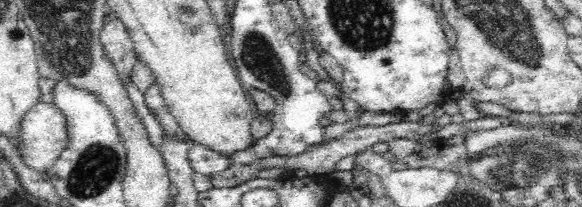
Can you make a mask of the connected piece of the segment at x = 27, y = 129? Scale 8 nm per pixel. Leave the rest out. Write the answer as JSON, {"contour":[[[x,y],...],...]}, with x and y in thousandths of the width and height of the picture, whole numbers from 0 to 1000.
{"contour":[[[67,493],[36,609],[38,744],[46,802],[82,836],[119,681],[113,556],[93,502]]]}

